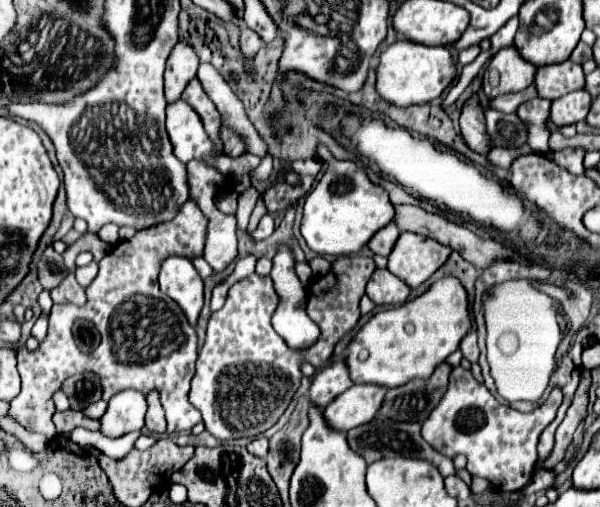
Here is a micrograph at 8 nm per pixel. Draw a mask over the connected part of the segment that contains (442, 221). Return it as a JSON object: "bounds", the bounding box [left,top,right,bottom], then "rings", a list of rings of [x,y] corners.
{"bounds":[393,204,519,270],"rings":[[[399,204],[399,206],[395,206],[395,220],[393,222],[399,226],[399,230],[409,230],[409,232],[423,234],[427,238],[433,238],[433,240],[441,242],[443,246],[449,246],[449,248],[457,250],[465,260],[469,260],[473,266],[477,266],[477,270],[487,268],[497,258],[519,258],[519,254],[515,254],[513,250],[505,248],[503,244],[499,244],[499,242],[495,242],[491,238],[483,240],[477,234],[473,234],[471,230],[467,230],[467,228],[463,228],[463,226],[447,220],[445,216],[427,212],[421,206],[413,206],[413,204]]]}

